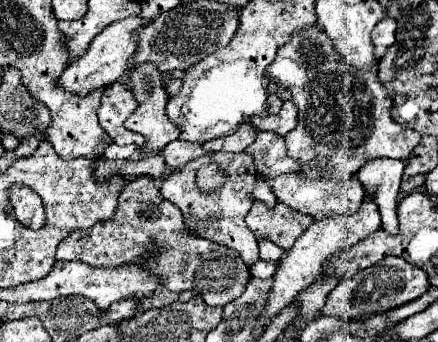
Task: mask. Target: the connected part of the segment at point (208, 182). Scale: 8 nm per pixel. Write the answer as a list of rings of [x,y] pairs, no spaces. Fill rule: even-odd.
[[[210,163],[210,165],[204,165],[200,167],[198,171],[198,187],[202,191],[214,191],[216,187],[220,187],[220,183],[224,183],[224,173],[218,165]]]

